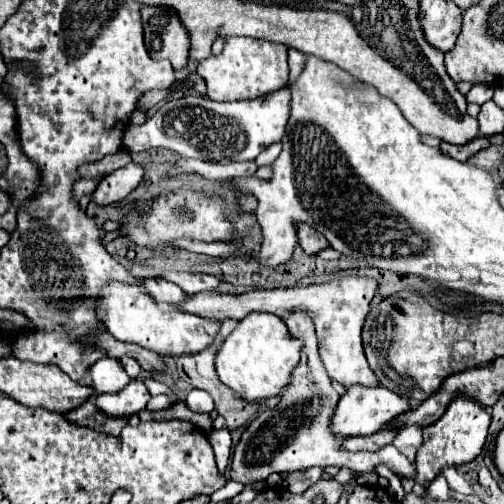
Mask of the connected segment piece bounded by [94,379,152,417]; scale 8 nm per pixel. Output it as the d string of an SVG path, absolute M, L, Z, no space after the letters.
M132 379L122 391L102 393L102 395L96 397L94 403L96 403L98 409L104 409L104 413L108 413L112 417L116 417L116 415L130 417L130 415L140 413L146 407L150 397L152 395L148 393L146 385L138 379Z

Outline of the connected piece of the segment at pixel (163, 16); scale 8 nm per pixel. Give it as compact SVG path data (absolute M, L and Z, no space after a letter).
M142 5L144 41L154 61L168 59L174 71L180 71L188 63L190 33L182 25L178 13L166 5Z

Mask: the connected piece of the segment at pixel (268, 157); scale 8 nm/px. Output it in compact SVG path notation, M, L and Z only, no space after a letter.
M274 143L274 145L270 145L268 149L264 149L258 157L256 157L256 165L258 167L264 167L264 165L270 165L276 157L278 157L278 153L280 153L280 149L282 149L282 145L280 143Z

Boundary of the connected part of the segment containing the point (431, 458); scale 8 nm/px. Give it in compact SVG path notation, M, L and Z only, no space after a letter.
M456 395L444 415L436 423L424 427L424 443L416 455L416 477L420 477L420 485L426 487L446 465L462 465L476 459L486 443L490 421L492 417L486 413L484 405L468 395Z

